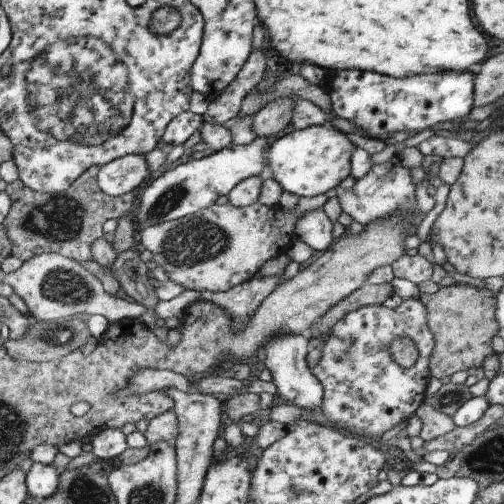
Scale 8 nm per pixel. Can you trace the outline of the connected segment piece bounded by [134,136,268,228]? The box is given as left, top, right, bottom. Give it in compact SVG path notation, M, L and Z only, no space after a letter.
M258 136L254 144L230 145L217 153L202 159L192 159L178 165L157 177L146 188L140 198L140 206L136 208L135 222L144 228L158 226L173 220L186 218L216 205L222 196L229 196L241 182L262 176L268 168L266 164L267 137Z

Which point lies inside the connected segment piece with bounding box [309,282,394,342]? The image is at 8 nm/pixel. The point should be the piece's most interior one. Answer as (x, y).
(368, 294)

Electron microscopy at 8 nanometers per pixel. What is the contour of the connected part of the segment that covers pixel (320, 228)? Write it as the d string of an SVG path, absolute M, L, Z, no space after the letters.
M324 208L314 210L298 218L297 233L299 240L305 241L316 252L328 250L336 241L332 236L333 223L330 221Z

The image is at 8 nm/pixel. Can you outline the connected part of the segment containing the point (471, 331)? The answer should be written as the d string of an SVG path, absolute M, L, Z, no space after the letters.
M456 282L440 287L432 294L422 293L420 299L428 310L428 328L434 335L434 352L430 358L431 378L446 378L460 370L480 368L488 356L494 356L492 338L498 334L499 327L496 294L485 289L484 284L472 286Z

